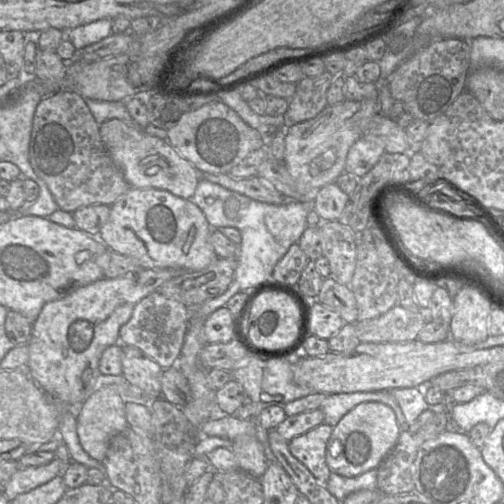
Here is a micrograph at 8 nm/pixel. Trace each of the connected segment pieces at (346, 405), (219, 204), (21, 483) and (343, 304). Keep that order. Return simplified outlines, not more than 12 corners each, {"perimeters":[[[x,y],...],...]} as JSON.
{"perimeters":[[[389,391],[327,395],[320,409],[334,427],[363,402],[380,402],[395,413],[401,431],[406,420]],[[202,177],[189,200],[213,229],[241,233],[223,294],[189,308],[206,318],[272,279],[308,226],[311,203],[259,202]],[[55,458],[46,465],[18,469],[5,487],[18,495],[63,476],[68,465]],[[323,278],[316,300],[345,323],[358,322],[349,285]]]}

